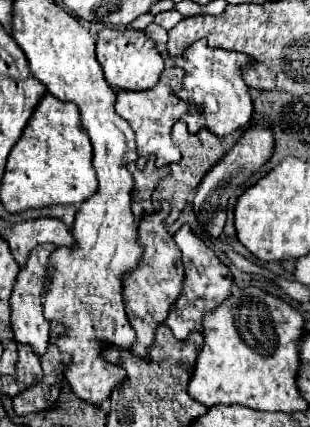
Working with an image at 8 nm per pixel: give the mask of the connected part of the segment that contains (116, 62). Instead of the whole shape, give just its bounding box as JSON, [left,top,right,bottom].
[96,26,164,90]

